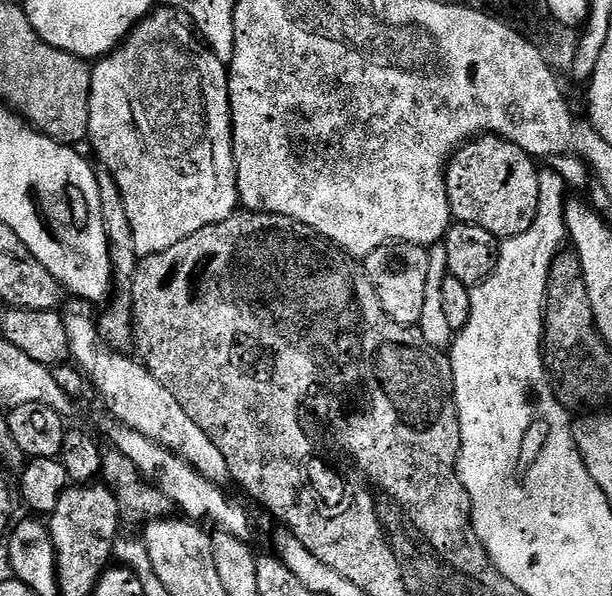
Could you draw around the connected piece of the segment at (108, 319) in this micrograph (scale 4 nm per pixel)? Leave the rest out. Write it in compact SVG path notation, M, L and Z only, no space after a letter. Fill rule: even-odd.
M102 171L98 173L98 186L102 196L102 214L106 224L106 234L110 244L110 262L114 268L112 282L112 300L110 307L96 324L107 345L116 353L129 354L130 348L136 345L136 322L134 320L134 283L138 275L139 255L136 251L136 239L132 235L132 219L128 219L128 211L124 207L124 199L116 179ZM114 301L114 302L113 302Z

